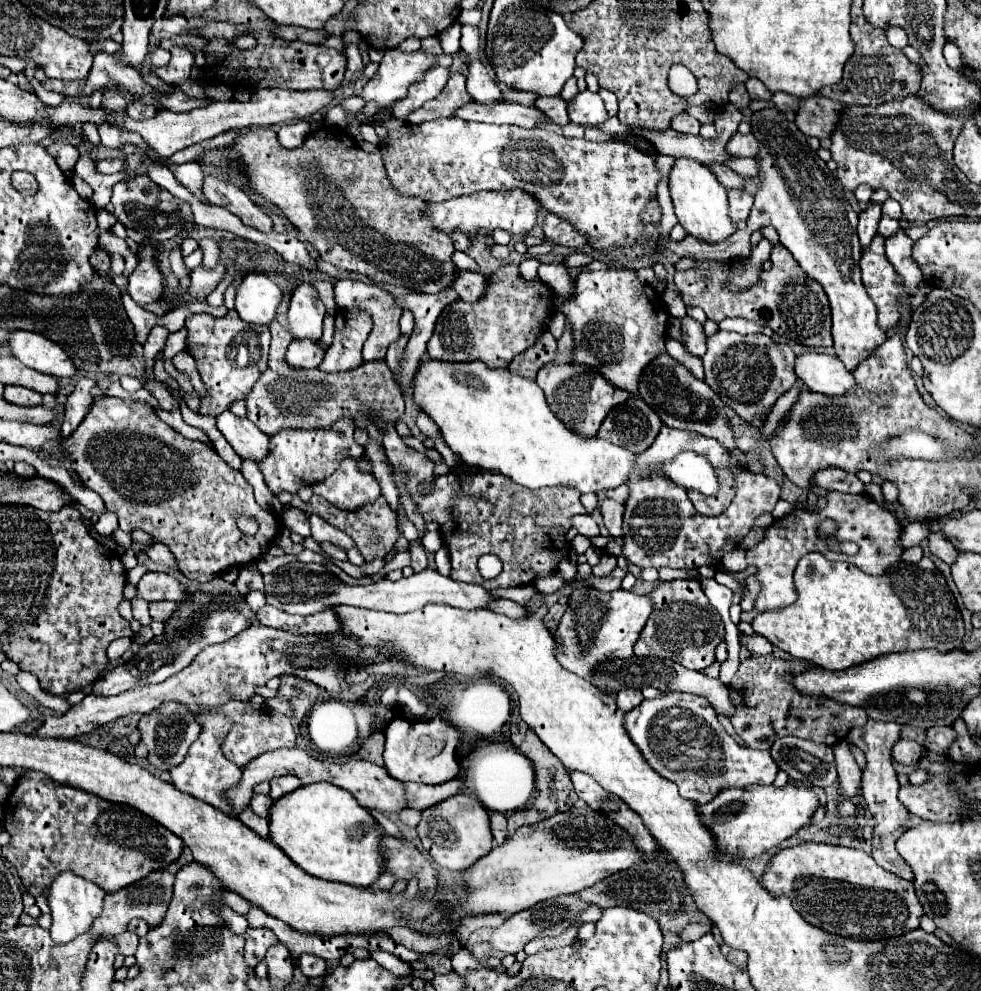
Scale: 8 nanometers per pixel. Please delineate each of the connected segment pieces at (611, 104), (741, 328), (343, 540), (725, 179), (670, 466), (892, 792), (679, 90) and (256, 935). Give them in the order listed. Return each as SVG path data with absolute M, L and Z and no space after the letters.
M599 90L599 96L603 98L609 116L615 116L617 114L617 98L615 98L615 94L609 92L609 90Z
M727 318L727 320L723 320L723 322L720 322L718 326L721 330L731 330L731 332L737 332L740 334L763 332L763 334L771 336L771 330L769 330L769 328L757 326L757 324L749 322L749 320L745 322L745 320L741 320L741 318Z
M311 514L309 522L311 522L311 538L315 542L331 542L331 544L335 544L335 546L339 546L343 550L349 550L351 546L355 546L353 540L345 532L337 530L335 526L331 526L329 522L325 522L317 514Z
M707 164L707 166L727 190L729 188L743 188L743 178L737 176L729 166L725 166L725 164Z
M679 452L675 458L663 462L661 468L651 470L651 474L655 472L665 474L667 480L685 490L697 490L705 496L715 496L719 492L715 468L697 452Z
M869 718L865 726L853 728L853 730L849 732L849 740L851 740L855 746L859 746L859 748L865 752L865 758L867 758L867 768L865 768L863 778L861 778L861 790L863 790L863 798L865 798L865 802L867 802L867 808L869 808L869 812L871 812L873 818L875 818L873 852L871 852L871 856L873 856L873 860L875 860L881 868L885 868L885 870L889 870L889 872L893 872L893 874L897 874L897 876L901 876L901 878L905 878L905 880L913 880L911 868L905 864L905 860L901 860L901 856L899 856L899 852L897 852L897 848L895 848L897 838L899 838L899 836L907 830L907 826L909 826L909 824L907 824L909 812L907 812L907 810L901 806L901 802L897 800L899 782L897 782L895 770L893 770L893 766L891 766L891 752L889 752L891 746L893 746L893 742L897 742L899 732L901 732L901 724L895 724L895 722L879 722L879 720Z
M673 66L669 70L669 88L675 94L679 94L679 96L695 94L697 92L697 80L689 72L689 68L685 68L685 66Z
M247 928L245 932L245 964L253 970L267 954L267 948L279 944L277 936L269 928Z

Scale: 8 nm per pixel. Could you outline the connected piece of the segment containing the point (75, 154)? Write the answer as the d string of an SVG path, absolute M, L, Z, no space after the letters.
M53 142L47 146L47 152L57 160L63 174L70 174L73 171L75 162L79 158L79 150L67 142Z

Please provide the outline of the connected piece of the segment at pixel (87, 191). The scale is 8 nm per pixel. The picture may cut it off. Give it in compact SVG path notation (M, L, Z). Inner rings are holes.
M73 174L73 178L71 178L71 182L73 182L73 188L79 192L79 196L81 198L85 198L85 200L91 200L91 196L93 196L93 188L81 178L81 176L77 176L77 174Z

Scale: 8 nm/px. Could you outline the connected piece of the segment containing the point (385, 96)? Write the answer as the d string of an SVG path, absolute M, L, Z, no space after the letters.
M385 50L377 74L357 94L365 102L373 102L379 108L391 108L395 102L407 96L407 88L421 80L423 72L435 66L435 56L425 52L399 52Z

